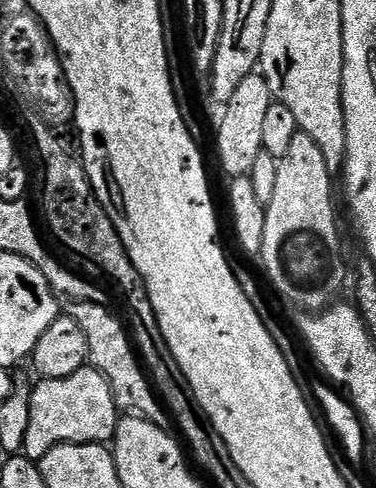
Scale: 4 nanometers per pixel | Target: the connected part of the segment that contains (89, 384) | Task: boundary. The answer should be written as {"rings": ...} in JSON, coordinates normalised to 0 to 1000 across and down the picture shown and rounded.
{"rings":[[[231,746],[191,762],[191,770],[112,775],[104,785],[101,793],[93,789],[80,801],[82,852],[59,914],[66,936],[109,949],[122,928],[173,906],[282,910],[301,900],[319,842],[293,783],[269,758]]]}

